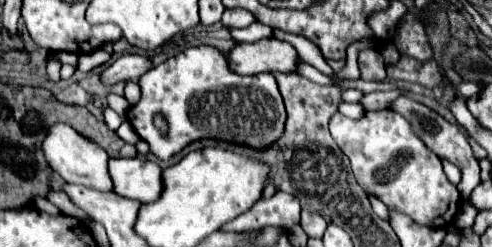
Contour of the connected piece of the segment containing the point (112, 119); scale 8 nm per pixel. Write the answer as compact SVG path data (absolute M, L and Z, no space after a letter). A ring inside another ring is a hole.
M104 108L102 112L104 112L104 122L106 122L106 126L116 132L116 130L120 128L120 124L122 124L122 116L118 116L112 108Z

